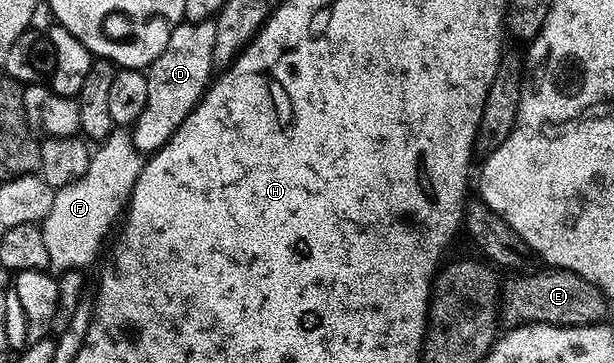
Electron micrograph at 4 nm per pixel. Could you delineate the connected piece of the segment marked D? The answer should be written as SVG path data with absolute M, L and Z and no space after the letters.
M201 20L199 24L183 22L176 26L168 46L145 69L148 82L148 102L140 118L132 126L134 145L143 154L153 154L163 148L172 138L174 131L188 118L188 114L198 105L208 85L210 71L216 68L214 47L216 46L216 26L214 20Z

